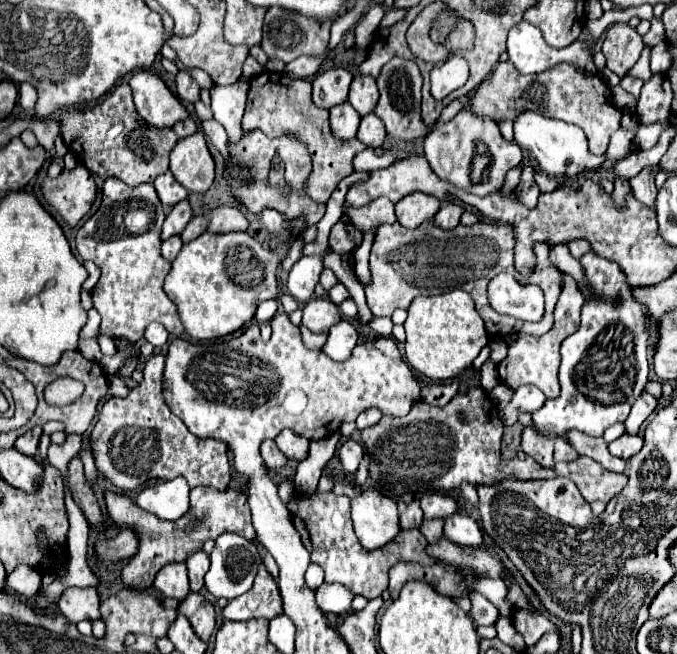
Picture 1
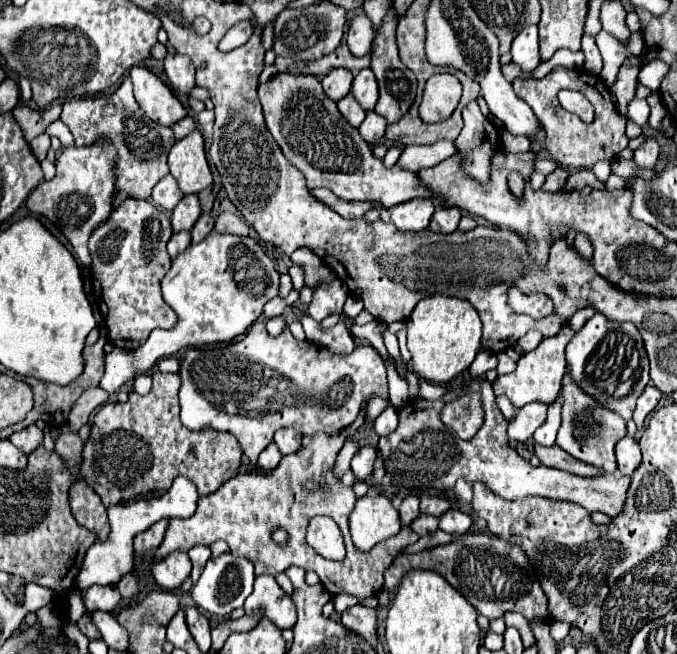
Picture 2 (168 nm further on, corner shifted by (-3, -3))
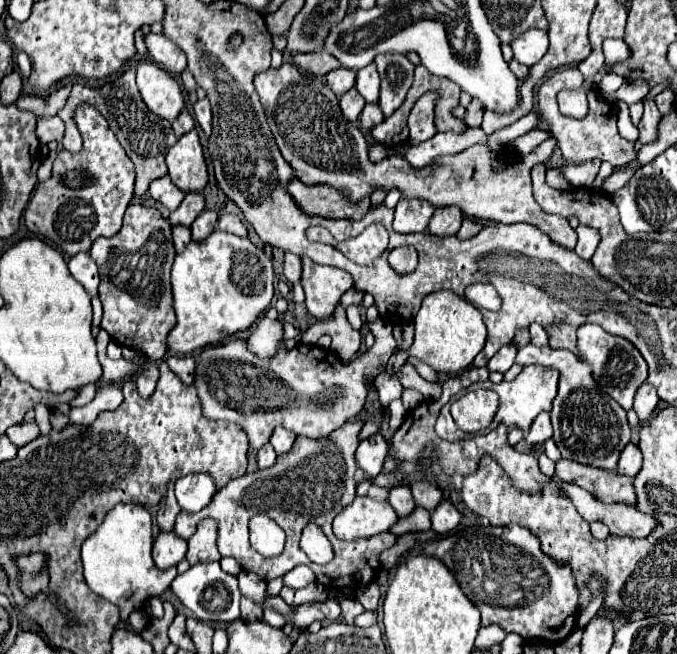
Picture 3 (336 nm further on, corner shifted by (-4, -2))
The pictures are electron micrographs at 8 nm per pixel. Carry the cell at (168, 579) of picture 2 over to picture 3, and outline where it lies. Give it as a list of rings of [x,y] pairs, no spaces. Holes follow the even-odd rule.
[[[173,530],[159,532],[159,536],[155,538],[153,560],[161,570],[177,566],[177,562],[185,558],[185,552],[187,552],[187,542],[181,536],[177,536]]]

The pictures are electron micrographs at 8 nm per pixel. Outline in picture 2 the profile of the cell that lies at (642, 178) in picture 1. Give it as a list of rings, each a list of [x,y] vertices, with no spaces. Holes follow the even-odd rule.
[[[648,139],[640,149],[634,151],[634,163],[640,169],[654,169],[658,161],[658,153],[660,153],[660,147],[656,139]]]

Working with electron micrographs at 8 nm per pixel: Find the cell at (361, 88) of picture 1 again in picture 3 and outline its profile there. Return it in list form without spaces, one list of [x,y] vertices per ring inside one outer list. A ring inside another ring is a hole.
[[[369,64],[357,72],[357,84],[355,88],[367,102],[377,102],[379,98],[379,74],[375,70],[375,64]]]

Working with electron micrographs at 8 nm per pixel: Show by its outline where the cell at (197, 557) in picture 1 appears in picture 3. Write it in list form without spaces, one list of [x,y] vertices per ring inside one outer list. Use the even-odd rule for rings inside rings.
[[[201,520],[197,524],[195,534],[189,538],[189,550],[187,550],[187,560],[189,564],[197,564],[197,562],[209,562],[221,560],[221,554],[217,550],[217,524],[215,520]]]

